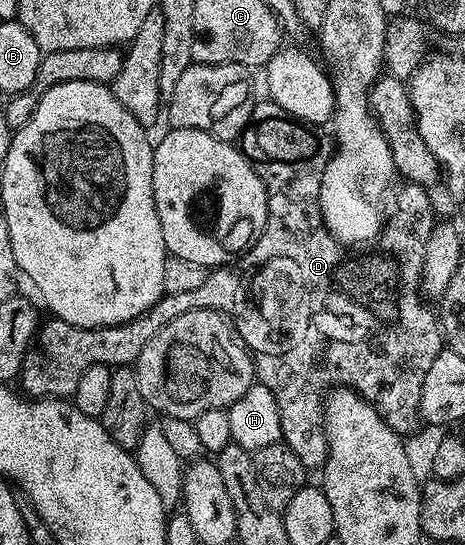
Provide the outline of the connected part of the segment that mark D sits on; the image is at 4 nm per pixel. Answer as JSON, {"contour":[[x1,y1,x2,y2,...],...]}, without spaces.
{"contour":[[262,100,255,101,254,110,250,114,250,123,242,130,240,149,242,155,249,160,254,171,258,173,260,180,264,184,268,212,266,213,265,228,254,240,250,249,245,251,236,261,211,269,206,275,204,284,200,284,200,288,196,288,192,292,165,293,156,305,148,308,146,314,141,314,139,318,133,318,124,324,80,328,79,326,68,324,59,318,53,316,47,317,47,322,45,319,39,325,34,336,34,341,31,342,25,356,22,357,22,369,20,371,20,383,22,382,22,387,20,387,21,393,31,400,35,398,69,399,76,392,76,384,80,384,80,376,88,368,103,364,113,364,115,367,120,367,137,363,140,352,144,352,144,344,148,340,152,340,152,336,156,336,156,332,160,332,160,328,164,328,164,324,176,320,176,316,180,316,189,310,216,310,232,319,233,329,236,331,239,339,245,342,247,350,254,355,254,369,257,381,261,385,268,387,272,392,272,396,276,396,276,408,280,408,282,442,298,457,300,464,305,466,307,471,317,471,326,462,327,444,325,424,323,422,323,405,331,388,350,387,351,390,362,395,378,410,380,417,387,422,391,429,401,436,409,436,418,430,420,426,424,380,428,376,428,368,432,368,432,360,436,360,436,356,442,353,444,349,442,323,439,315,436,313,435,307,433,310,428,303,422,302,426,300,424,300,424,295,421,291,424,252,436,225,434,202,430,199,431,191,425,186,417,186,415,182,406,182,403,185,403,190,400,191,401,189,399,189,397,191,397,194,399,193,398,214,392,215,391,218,389,215,388,221,383,225,382,233,376,239,376,245,370,248,375,248,375,250,370,250,367,254,358,254,353,258,352,255,346,254,350,253,347,247,331,236,330,229,324,224,322,213,320,212,318,197,320,196,320,184,322,183,322,169,328,164,332,153,332,138,329,133,321,134,318,130,321,129,317,125,302,122,296,116,284,112,284,108,280,108,280,104,269,100,263,100,263,102]]}

